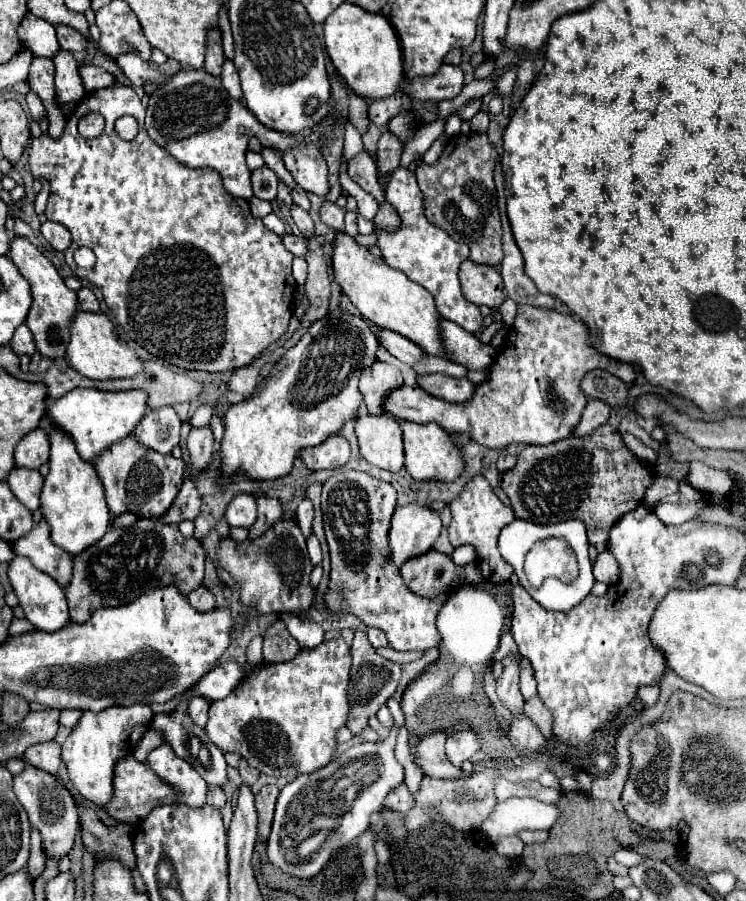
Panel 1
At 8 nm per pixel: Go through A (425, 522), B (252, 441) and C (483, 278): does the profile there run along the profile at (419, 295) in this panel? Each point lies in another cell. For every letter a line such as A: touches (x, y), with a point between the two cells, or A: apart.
A: apart
B: touches (367, 319)
C: apart

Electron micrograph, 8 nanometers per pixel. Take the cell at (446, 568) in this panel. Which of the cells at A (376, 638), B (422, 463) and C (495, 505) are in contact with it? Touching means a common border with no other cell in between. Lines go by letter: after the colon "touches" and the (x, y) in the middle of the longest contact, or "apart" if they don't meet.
A: apart
B: apart
C: touches (479, 571)

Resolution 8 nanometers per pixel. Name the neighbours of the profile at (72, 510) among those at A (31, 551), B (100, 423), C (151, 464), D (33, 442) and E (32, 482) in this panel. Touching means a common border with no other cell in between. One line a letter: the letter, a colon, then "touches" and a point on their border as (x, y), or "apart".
A: touches (52, 541)
B: touches (73, 443)
C: touches (103, 490)
D: touches (49, 447)
E: touches (39, 493)

